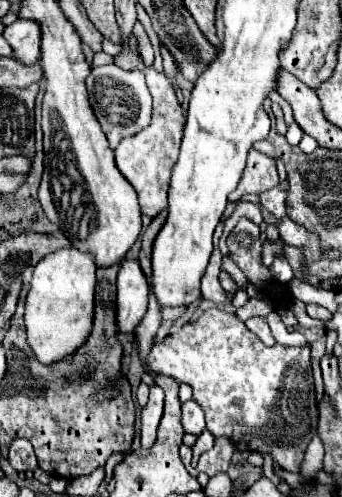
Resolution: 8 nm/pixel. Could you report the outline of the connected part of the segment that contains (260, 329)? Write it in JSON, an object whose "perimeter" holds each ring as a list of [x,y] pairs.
{"perimeter":[[[254,316],[254,318],[250,318],[250,320],[246,320],[244,322],[246,326],[248,326],[248,330],[252,330],[264,344],[268,344],[268,346],[272,346],[272,344],[276,344],[276,340],[272,338],[272,334],[270,334],[270,328],[268,328],[268,322],[266,322],[266,318],[262,318],[262,316]]]}

